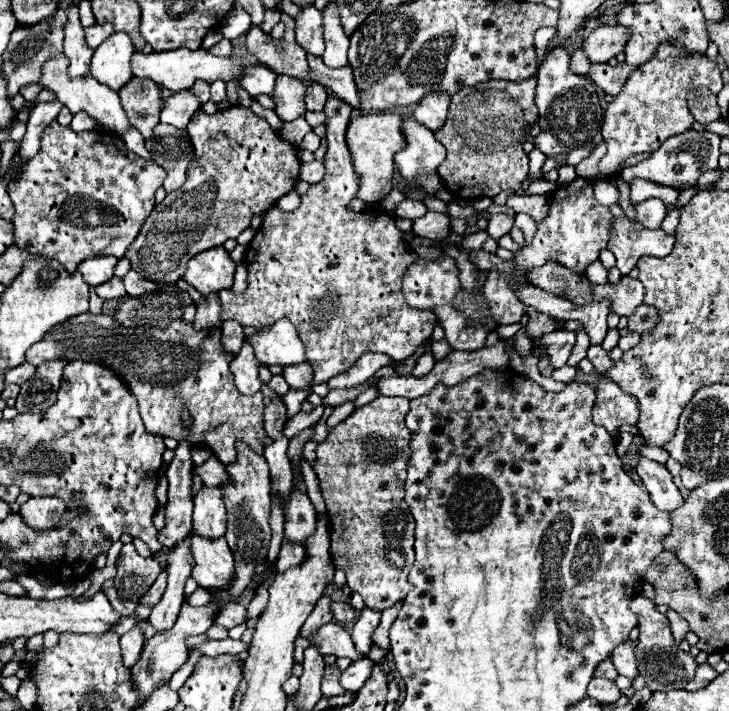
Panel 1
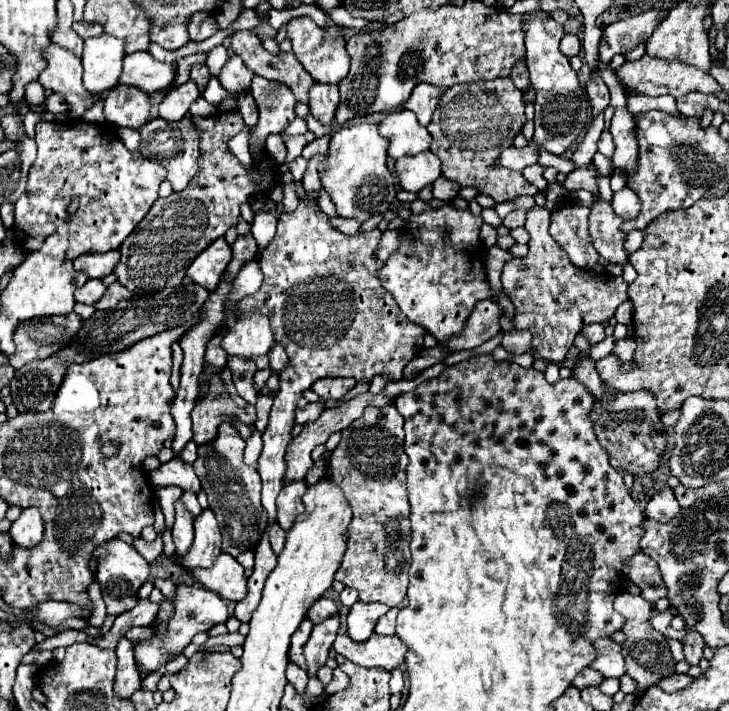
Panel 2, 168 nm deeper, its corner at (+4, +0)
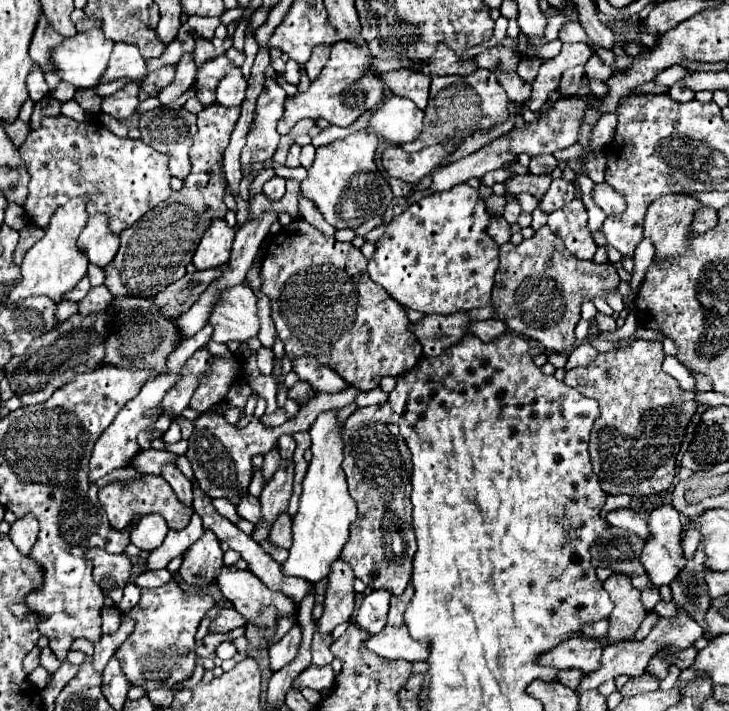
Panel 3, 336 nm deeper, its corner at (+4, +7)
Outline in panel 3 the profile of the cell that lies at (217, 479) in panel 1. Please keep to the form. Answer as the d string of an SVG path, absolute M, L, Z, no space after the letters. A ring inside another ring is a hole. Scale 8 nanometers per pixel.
M140 450L136 458L132 458L130 468L138 470L140 474L160 474L162 466L170 462L176 462L176 456L166 450Z

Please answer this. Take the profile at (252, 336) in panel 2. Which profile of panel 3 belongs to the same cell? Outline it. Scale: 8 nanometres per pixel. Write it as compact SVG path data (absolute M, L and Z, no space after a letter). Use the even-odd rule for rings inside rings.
M232 286L220 302L212 308L212 318L208 324L214 328L212 340L216 342L246 342L248 338L256 336L260 330L260 320L256 316L256 296L246 286Z

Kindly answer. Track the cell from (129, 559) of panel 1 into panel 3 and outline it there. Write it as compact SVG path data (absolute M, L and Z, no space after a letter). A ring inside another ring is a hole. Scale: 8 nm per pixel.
M92 548L86 554L88 560L92 560L94 570L92 578L96 586L100 586L102 594L112 598L114 602L120 602L122 590L130 580L132 564L126 554L110 554L102 548Z

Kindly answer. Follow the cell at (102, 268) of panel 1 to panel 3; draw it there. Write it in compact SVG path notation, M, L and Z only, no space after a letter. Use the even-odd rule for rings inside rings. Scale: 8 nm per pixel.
M106 214L90 216L86 228L78 238L78 248L88 254L88 260L104 268L116 256L118 246L120 246L120 236L108 230L108 216Z

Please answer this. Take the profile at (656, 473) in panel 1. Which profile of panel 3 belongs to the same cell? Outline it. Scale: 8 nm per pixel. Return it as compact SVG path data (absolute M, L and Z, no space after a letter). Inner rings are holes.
M662 506L662 508L656 508L652 514L650 514L650 520L648 520L648 530L650 530L650 538L648 542L644 544L644 550L640 554L640 562L650 578L650 582L660 588L660 586L670 586L670 582L680 574L680 570L686 566L686 558L682 554L682 522L680 522L680 514L670 506Z

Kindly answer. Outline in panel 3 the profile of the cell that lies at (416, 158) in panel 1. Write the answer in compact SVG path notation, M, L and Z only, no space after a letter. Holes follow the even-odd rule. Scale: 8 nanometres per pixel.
M388 96L370 118L370 130L384 136L390 144L406 144L418 138L422 132L424 112L408 98Z

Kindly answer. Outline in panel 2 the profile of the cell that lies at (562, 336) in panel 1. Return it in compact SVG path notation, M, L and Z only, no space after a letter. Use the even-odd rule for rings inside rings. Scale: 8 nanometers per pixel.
M514 331L514 333L504 333L502 347L514 355L522 353L534 353L532 349L532 333L528 331Z

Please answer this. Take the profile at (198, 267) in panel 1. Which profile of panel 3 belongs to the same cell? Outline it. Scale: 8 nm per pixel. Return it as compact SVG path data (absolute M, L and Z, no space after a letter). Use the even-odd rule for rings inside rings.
M224 220L210 222L208 230L204 232L204 238L200 240L200 246L194 254L194 266L198 270L216 268L228 262L230 248L234 240L234 228L230 228Z

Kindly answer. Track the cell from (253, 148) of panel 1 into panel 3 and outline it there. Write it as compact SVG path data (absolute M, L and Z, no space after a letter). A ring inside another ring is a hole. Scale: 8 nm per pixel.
M212 104L198 114L198 132L190 150L192 170L186 176L182 190L174 192L166 202L162 202L162 206L156 206L144 214L136 226L124 230L120 234L122 244L118 254L104 268L104 286L108 286L114 296L152 298L186 274L186 266L192 262L194 250L210 220L224 218L228 210L222 202L226 182L222 176L220 160L240 114L240 106L224 108L220 104Z

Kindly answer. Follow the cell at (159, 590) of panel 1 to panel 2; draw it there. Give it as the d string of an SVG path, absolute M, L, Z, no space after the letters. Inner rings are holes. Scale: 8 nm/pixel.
M140 599L138 605L122 615L116 617L112 629L108 633L102 635L100 641L96 641L96 645L100 645L102 649L112 649L116 647L118 639L124 637L124 633L134 627L134 625L150 625L156 619L158 613L158 603L152 603L150 599Z

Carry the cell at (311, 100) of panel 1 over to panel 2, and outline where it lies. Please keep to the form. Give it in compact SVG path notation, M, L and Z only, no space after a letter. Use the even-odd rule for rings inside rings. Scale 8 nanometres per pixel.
M236 31L232 35L232 49L256 75L282 81L292 89L300 103L308 103L308 91L312 89L314 81L312 77L308 77L306 69L296 61L292 51L280 51L276 55L268 53L252 31Z

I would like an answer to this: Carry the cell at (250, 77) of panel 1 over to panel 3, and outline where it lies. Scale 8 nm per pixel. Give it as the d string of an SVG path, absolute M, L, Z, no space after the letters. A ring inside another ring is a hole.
M218 56L218 58L212 58L198 68L194 90L196 90L196 98L204 106L212 106L216 102L214 92L216 92L218 82L224 78L228 66L230 66L230 60L226 56Z

